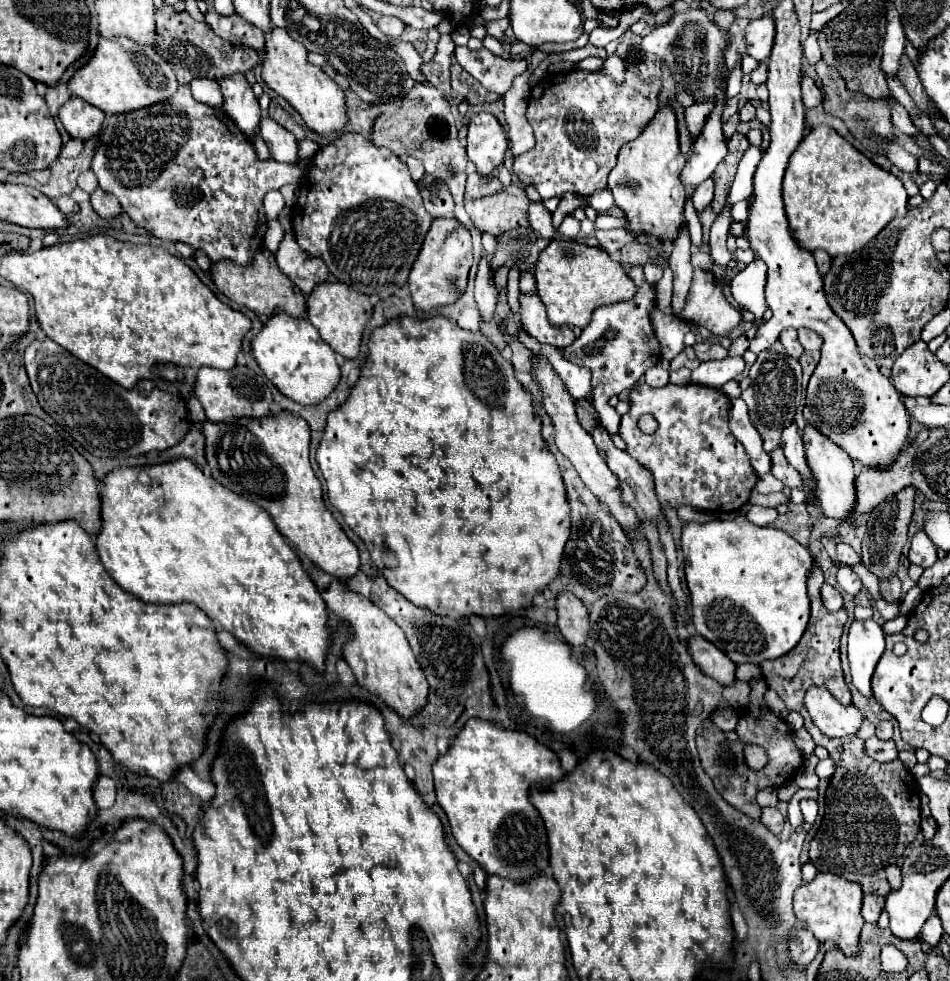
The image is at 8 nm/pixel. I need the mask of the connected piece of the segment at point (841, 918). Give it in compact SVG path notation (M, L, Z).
M818 873L810 883L802 885L794 893L794 913L796 917L814 933L820 943L832 941L844 955L854 955L858 951L858 937L862 931L862 889L858 883L850 883L834 873Z

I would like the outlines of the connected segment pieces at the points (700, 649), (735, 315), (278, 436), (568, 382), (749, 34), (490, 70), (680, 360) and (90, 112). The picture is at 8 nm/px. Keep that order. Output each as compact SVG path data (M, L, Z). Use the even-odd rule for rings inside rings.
M696 635L688 641L690 641L692 659L702 669L702 673L716 679L722 687L730 687L732 681L736 681L736 675L734 675L736 663L728 661L728 657L724 657L724 653L720 653L720 649L716 649L710 641L706 641L700 635Z
M694 269L692 287L682 313L688 323L706 327L720 337L728 335L742 323L742 313L728 303L716 277L704 269Z
M280 411L260 421L240 417L236 421L212 423L206 419L200 431L206 441L206 463L220 485L260 505L272 517L278 531L296 545L298 553L322 571L334 577L352 577L358 571L358 549L326 509L322 483L310 467L310 427L302 417Z
M538 341L532 345L532 351L542 353L544 357L548 357L548 361L550 361L552 367L554 367L554 371L560 375L560 379L564 381L568 393L570 393L574 399L590 397L592 387L590 387L590 371L588 371L588 369L578 367L578 365L566 361L558 349L554 349L554 347L550 347L550 345L544 345L544 343L538 343Z
M764 15L756 21L750 21L744 33L746 53L758 61L768 59L772 41L774 41L774 19L772 15Z
M456 47L454 55L464 71L468 71L478 83L482 83L488 91L496 95L504 95L510 89L512 79L522 75L530 67L528 59L504 61L484 47L480 51L470 51L468 47Z
M680 353L678 356L676 356L671 362L670 362L670 371L676 371L679 370L682 367L687 367L690 370L694 370L698 365L700 364L700 361L696 358L694 361L688 359L686 354Z
M70 97L58 111L58 117L64 125L64 129L76 137L76 139L90 139L92 135L96 135L102 129L104 123L104 113L100 113L100 109L80 101L80 97Z

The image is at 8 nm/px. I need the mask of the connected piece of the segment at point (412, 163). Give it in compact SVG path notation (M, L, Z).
M408 157L408 159L406 159L406 165L408 165L408 169L410 169L412 179L418 183L420 177L424 177L424 165L422 165L416 157Z

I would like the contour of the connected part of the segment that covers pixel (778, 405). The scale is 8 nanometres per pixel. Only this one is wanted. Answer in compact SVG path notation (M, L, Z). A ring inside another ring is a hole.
M776 341L772 347L762 351L756 359L756 363L748 371L750 377L750 387L742 391L742 399L748 405L748 415L756 431L762 435L764 441L764 451L772 453L774 449L780 447L780 433L784 425L794 423L796 407L802 401L802 367L798 359L792 359L786 349L782 347L780 341Z

